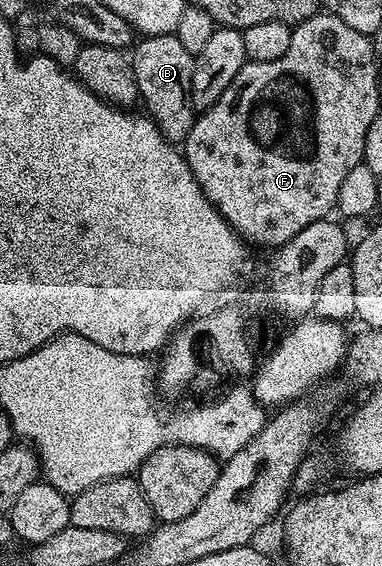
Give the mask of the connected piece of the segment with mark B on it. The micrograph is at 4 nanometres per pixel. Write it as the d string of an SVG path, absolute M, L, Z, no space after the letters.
M172 33L147 35L137 40L132 51L132 62L138 98L143 104L146 102L145 114L153 119L165 139L185 140L196 118L196 108L192 101L194 56L188 53L188 49L184 49L184 45L180 45Z

